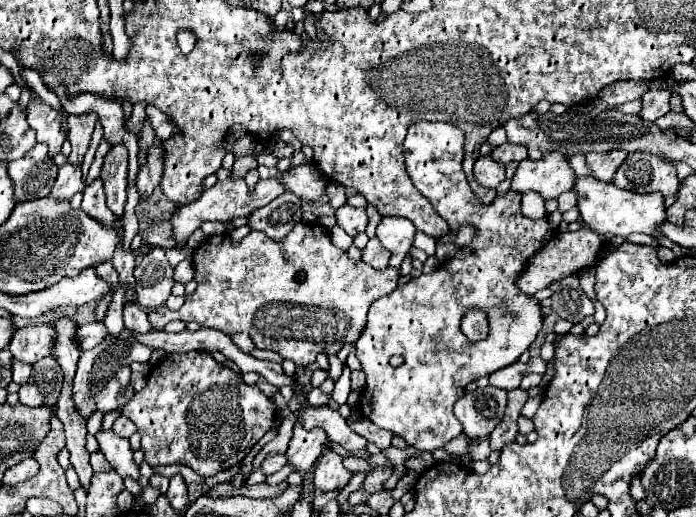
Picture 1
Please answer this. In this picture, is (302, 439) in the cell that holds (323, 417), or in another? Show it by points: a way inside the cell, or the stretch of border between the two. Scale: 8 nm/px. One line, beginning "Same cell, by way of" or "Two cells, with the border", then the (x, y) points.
Two cells, with the border (296, 414), (299, 413), (301, 422), (307, 430), (312, 430), (316, 427), (322, 428), (326, 432), (328, 440)

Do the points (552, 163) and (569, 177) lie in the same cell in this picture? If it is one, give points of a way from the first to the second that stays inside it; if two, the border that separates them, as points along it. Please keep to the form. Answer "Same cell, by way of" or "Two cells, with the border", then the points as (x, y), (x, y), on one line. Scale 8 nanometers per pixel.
Same cell, by way of (558, 173)

